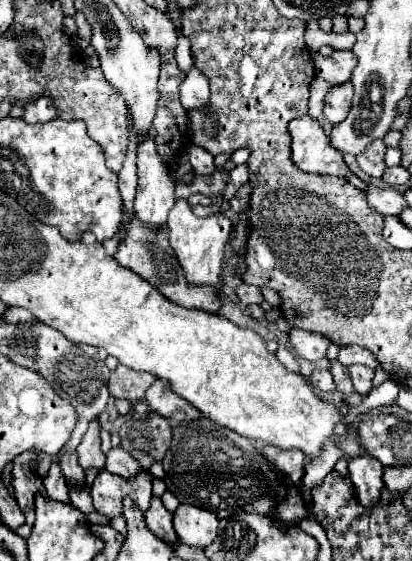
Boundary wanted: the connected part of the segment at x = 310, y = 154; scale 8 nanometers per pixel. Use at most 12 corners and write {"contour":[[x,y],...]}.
{"contour":[[317,120],[289,122],[291,160],[299,170],[367,184],[331,148]]}

